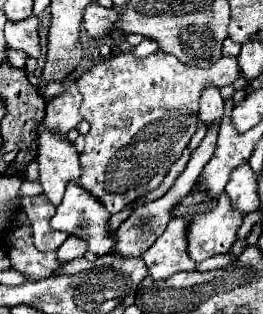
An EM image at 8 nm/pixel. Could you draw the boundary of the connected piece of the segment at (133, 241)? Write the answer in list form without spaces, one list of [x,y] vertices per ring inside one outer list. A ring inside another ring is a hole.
[[[214,128],[214,132],[208,132],[202,140],[202,144],[194,150],[188,166],[184,168],[184,172],[176,178],[174,186],[158,200],[152,200],[140,208],[136,208],[118,228],[118,248],[114,248],[114,252],[120,252],[124,256],[140,256],[146,248],[150,248],[150,244],[154,244],[154,240],[166,230],[168,222],[174,218],[174,208],[178,206],[178,202],[182,202],[186,198],[186,194],[192,190],[194,186],[194,180],[198,180],[204,164],[210,160],[210,156],[214,154],[214,144],[216,144],[216,134],[218,134],[218,128]]]

